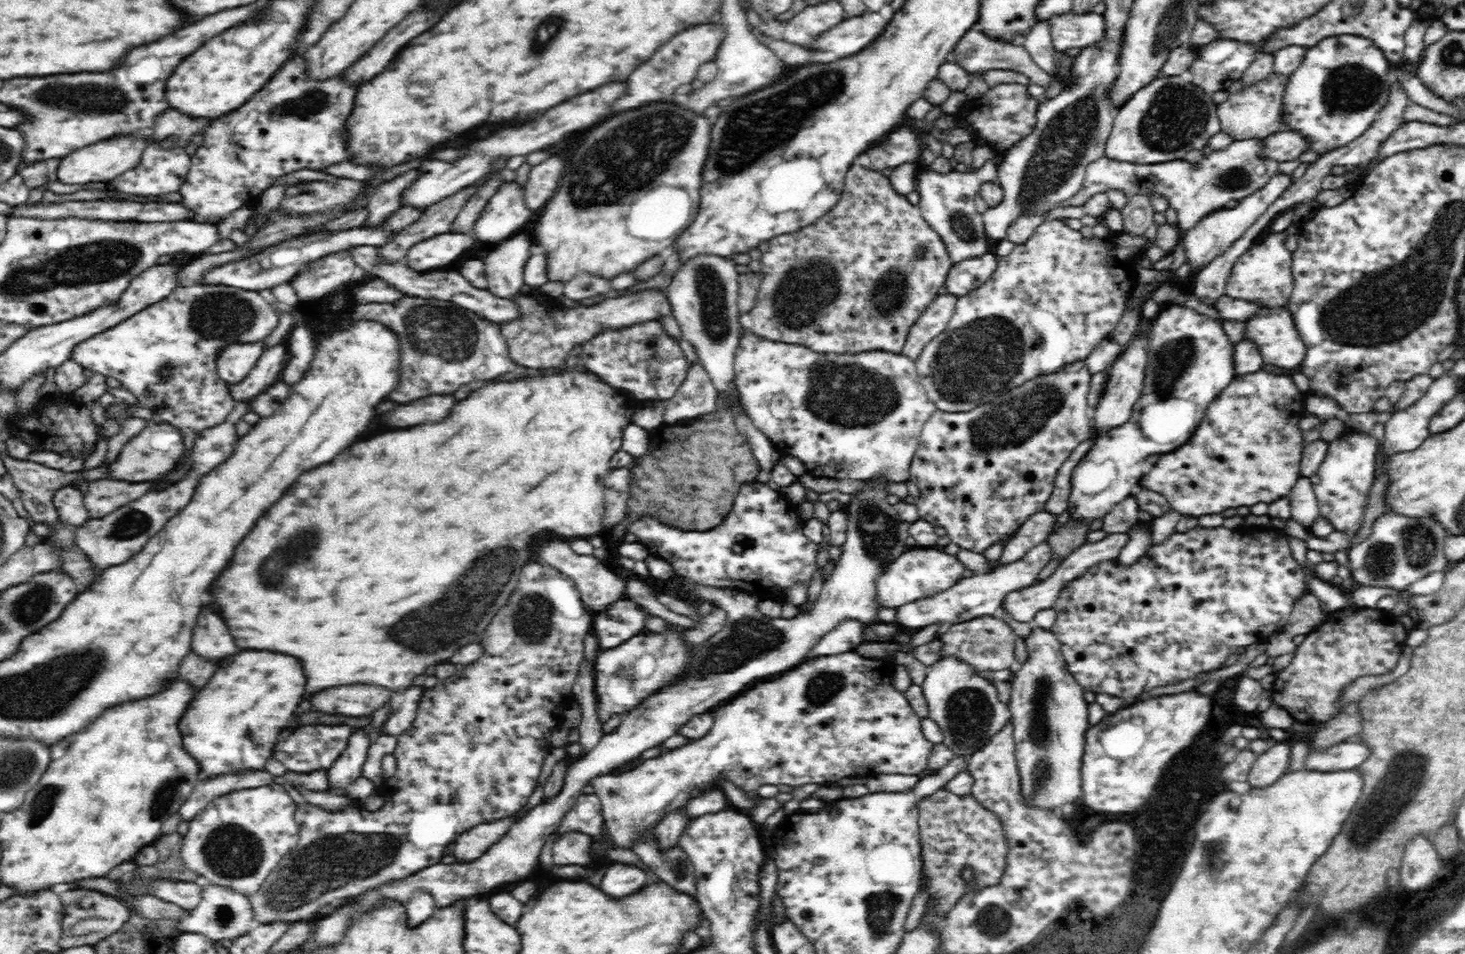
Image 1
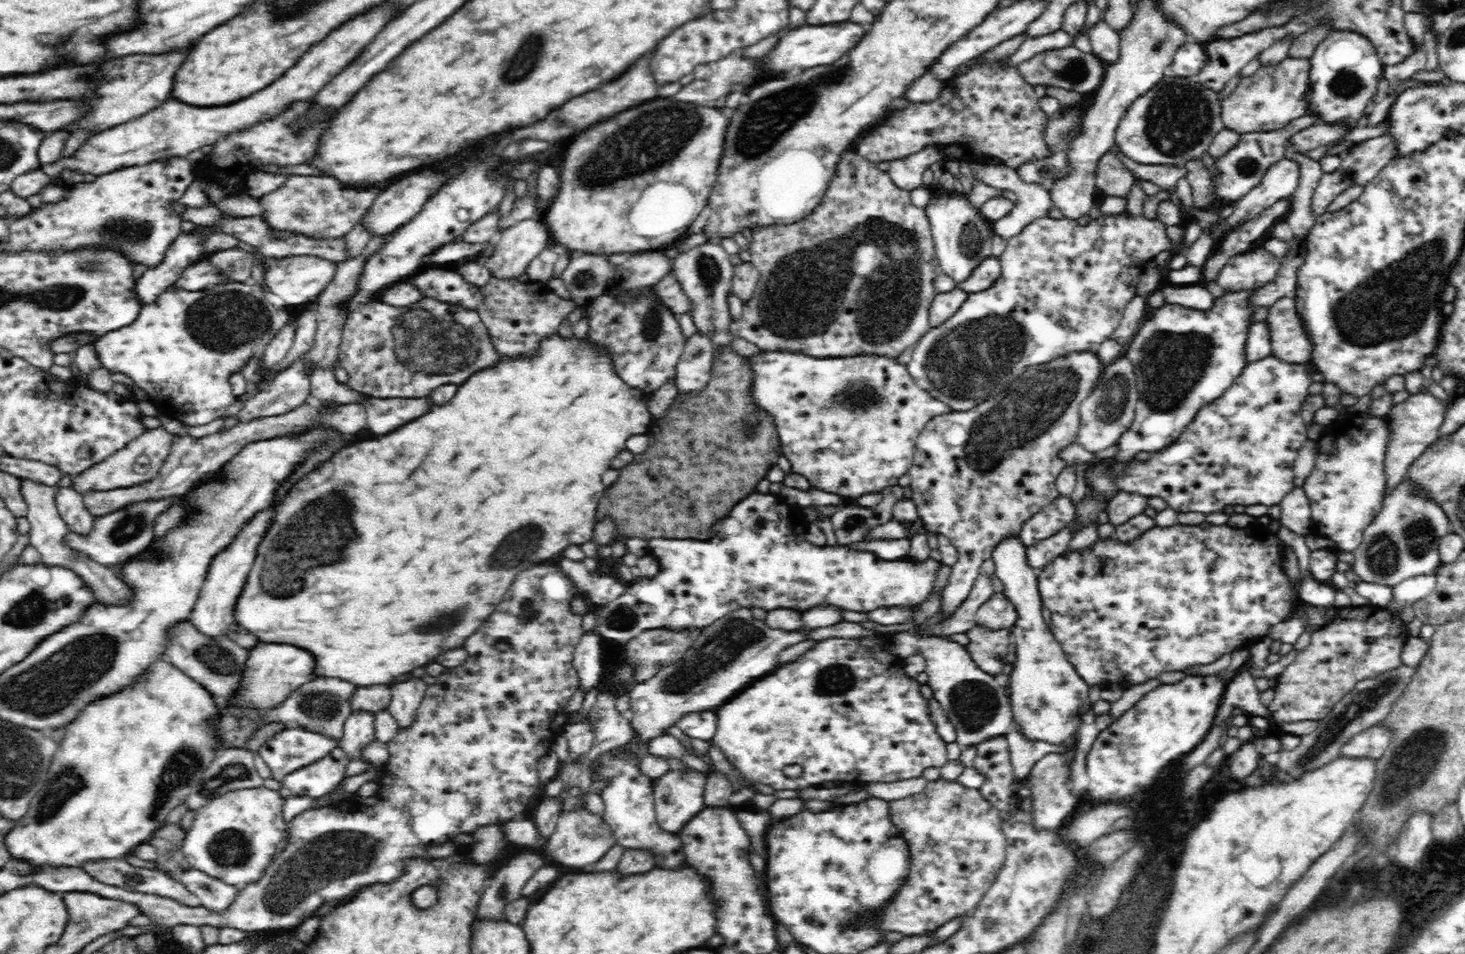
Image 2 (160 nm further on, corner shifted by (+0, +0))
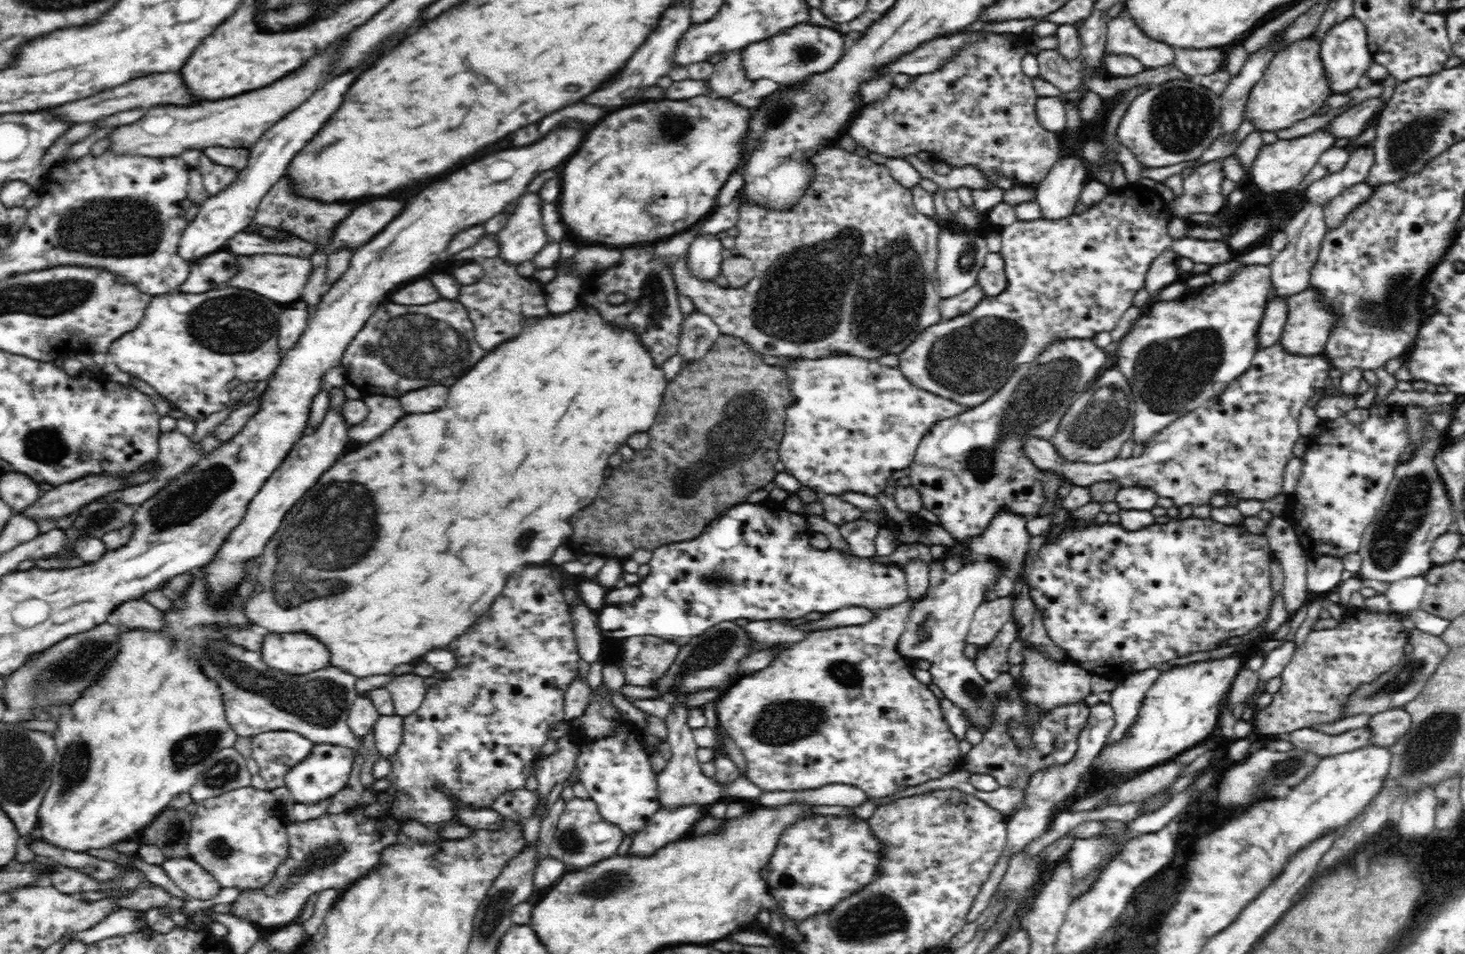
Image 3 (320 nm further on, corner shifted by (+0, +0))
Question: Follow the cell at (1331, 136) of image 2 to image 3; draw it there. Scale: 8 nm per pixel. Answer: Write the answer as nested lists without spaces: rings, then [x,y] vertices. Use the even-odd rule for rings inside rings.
[[[1380,97],[1365,100],[1332,118],[1323,127],[1323,131],[1336,141],[1342,138],[1355,138],[1366,130],[1386,105]]]

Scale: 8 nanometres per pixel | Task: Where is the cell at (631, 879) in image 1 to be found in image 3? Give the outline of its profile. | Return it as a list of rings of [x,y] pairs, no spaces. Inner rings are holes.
[[[690,806],[676,811],[664,811],[661,807],[648,822],[648,826],[634,836],[628,854],[638,858],[654,856],[666,844],[671,844],[672,840],[682,839],[684,834],[687,836],[695,820],[702,817],[705,810],[702,807]]]

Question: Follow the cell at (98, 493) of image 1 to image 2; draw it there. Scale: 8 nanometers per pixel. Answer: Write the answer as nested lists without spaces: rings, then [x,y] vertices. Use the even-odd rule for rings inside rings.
[[[309,401],[298,408],[280,414],[255,418],[248,422],[238,422],[226,432],[217,432],[200,439],[188,437],[172,437],[170,455],[164,461],[163,470],[152,480],[131,487],[116,487],[108,490],[90,489],[83,492],[83,501],[90,513],[101,517],[124,508],[127,504],[150,499],[159,499],[172,495],[185,495],[191,487],[200,483],[208,474],[218,472],[246,443],[258,442],[262,439],[278,438],[278,436],[292,436],[304,429],[318,425],[318,427],[338,427],[341,432],[351,436],[352,432],[360,432],[366,428],[368,413],[360,404],[342,404],[338,410],[319,412],[319,407]]]

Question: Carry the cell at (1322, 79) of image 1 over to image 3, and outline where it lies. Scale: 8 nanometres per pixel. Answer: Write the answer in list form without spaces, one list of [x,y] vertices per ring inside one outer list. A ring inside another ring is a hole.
[[[1350,16],[1344,22],[1336,24],[1332,30],[1328,30],[1324,40],[1319,44],[1319,62],[1331,94],[1350,94],[1363,88],[1366,83],[1373,82],[1368,78],[1368,68],[1372,66],[1373,58],[1369,38],[1361,22]]]

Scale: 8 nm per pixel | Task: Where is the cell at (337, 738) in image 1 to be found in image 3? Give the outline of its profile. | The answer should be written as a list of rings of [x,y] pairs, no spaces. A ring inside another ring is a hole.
[[[291,730],[261,732],[251,737],[252,758],[258,763],[259,775],[268,784],[268,791],[284,787],[289,769],[312,754],[315,742]]]

